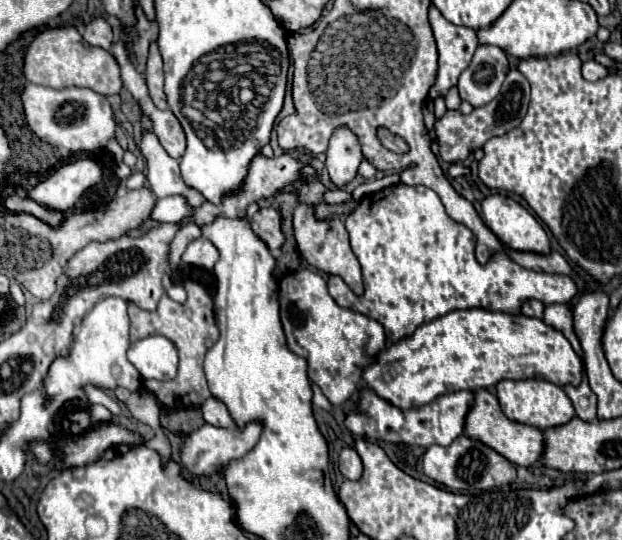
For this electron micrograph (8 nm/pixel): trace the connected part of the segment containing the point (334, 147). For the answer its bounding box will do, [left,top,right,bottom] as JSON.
[326,126,362,186]

